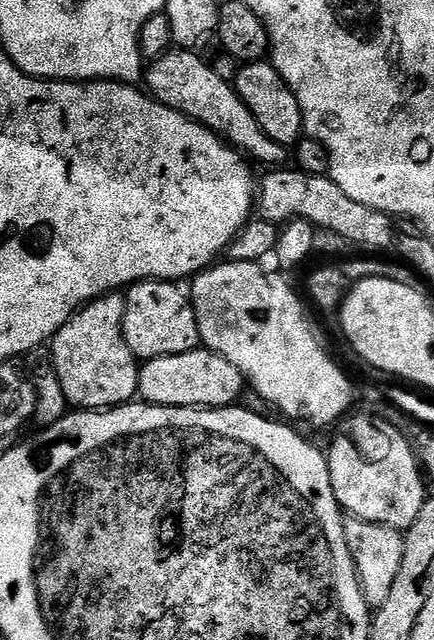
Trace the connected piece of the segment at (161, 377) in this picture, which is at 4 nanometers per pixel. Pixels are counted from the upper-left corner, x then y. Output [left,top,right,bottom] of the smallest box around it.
[138,350,245,408]

